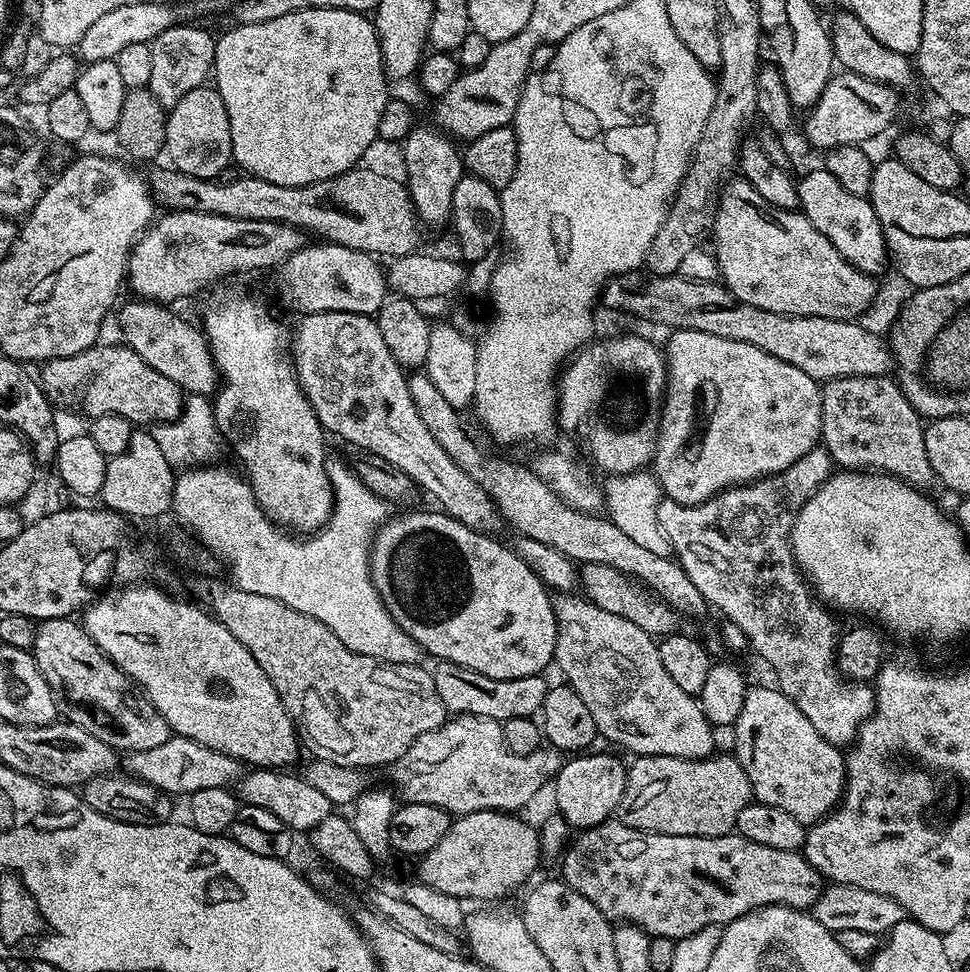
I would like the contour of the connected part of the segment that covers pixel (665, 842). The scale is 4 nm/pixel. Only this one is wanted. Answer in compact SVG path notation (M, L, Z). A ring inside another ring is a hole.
M609 818L603 820L598 826L583 829L577 836L571 841L570 847L562 856L562 863L564 862L563 883L569 884L574 890L578 890L578 894L582 894L582 898L590 898L590 902L594 902L594 906L598 906L600 913L610 922L633 924L634 927L642 929L651 937L661 936L662 938L670 938L675 941L681 940L690 934L698 934L698 930L702 930L706 926L729 924L731 920L742 918L742 914L752 912L756 908L765 908L767 904L784 904L787 908L808 910L811 909L813 904L818 902L820 893L826 887L824 877L820 875L818 870L814 870L814 866L810 866L810 862L804 857L803 851L774 850L774 846L762 846L762 842L750 842L750 838L739 834L729 834L727 836L671 836L670 834L654 834L653 832L643 832L637 828L626 826L618 818Z

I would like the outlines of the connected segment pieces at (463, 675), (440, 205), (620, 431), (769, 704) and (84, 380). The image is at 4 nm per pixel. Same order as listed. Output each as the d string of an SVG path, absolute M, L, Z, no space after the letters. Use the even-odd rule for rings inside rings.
M440 662L435 665L432 672L434 686L438 686L438 698L442 698L445 709L449 713L459 714L462 716L485 716L491 720L501 722L510 718L526 718L527 716L535 717L544 707L544 699L550 687L549 681L544 681L543 675L527 676L526 678L486 678L486 674L478 674L469 668L463 668L461 664L449 664Z
M417 123L411 134L403 140L402 149L404 148L404 160L408 163L408 193L412 196L421 225L428 227L429 224L432 228L440 228L451 221L454 188L465 176L466 169L461 149L455 148L457 145L453 137L445 134L439 127L429 124Z
M612 336L609 340L598 340L575 353L558 377L558 428L577 436L589 458L604 474L639 472L651 465L656 454L656 432L660 429L664 390L668 386L668 362L661 345L659 348L644 336Z
M749 687L746 702L742 702L742 714L738 714L734 725L734 755L742 770L746 770L753 797L759 803L778 806L778 810L786 810L786 814L794 814L798 822L811 826L840 803L846 779L846 756L810 726L806 714L802 714L779 687L771 687Z
M97 342L92 347L82 350L73 356L66 358L54 358L43 361L41 372L38 372L40 387L52 401L57 409L77 408L80 412L85 412L88 418L101 416L102 414L118 414L126 418L134 426L151 426L154 424L165 424L171 420L177 420L180 412L184 408L186 394L166 374L158 374L154 366L146 366L134 350L123 343L104 344Z

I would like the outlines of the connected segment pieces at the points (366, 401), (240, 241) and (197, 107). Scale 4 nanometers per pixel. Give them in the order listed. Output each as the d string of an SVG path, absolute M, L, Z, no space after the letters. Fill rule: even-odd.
M309 312L303 317L304 320L297 328L294 328L294 363L296 365L296 376L300 379L300 388L303 389L308 401L318 414L320 424L325 433L341 436L348 444L360 448L361 453L369 452L378 458L386 458L398 470L412 479L413 485L425 488L439 507L447 514L453 516L462 526L474 530L478 534L496 534L500 527L505 527L506 521L496 508L496 504L438 446L438 441L418 414L414 407L414 398L410 398L410 386L405 369L390 354L390 346L386 346L386 338L382 338L382 330L378 330L375 319L362 314L350 314L349 312Z
M169 211L168 216L157 219L148 225L147 230L141 234L140 239L132 248L128 256L128 271L126 284L133 288L137 297L171 305L172 300L184 300L203 288L211 289L219 285L223 276L232 276L235 272L260 272L263 268L275 269L295 254L301 252L306 246L305 233L299 228L270 222L269 220L243 220L230 218L222 214L209 212L177 212Z
M215 87L190 90L186 98L171 105L166 122L164 152L172 159L171 167L175 171L190 174L199 180L215 180L233 163L230 118L226 114L226 102L222 102Z

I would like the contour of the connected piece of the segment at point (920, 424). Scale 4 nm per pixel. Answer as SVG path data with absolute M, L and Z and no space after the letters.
M843 376L827 381L822 391L822 437L823 447L832 455L833 465L844 470L871 470L876 474L897 476L913 486L933 483L930 458L926 458L924 441L925 421L910 406L906 394L895 379L888 376Z

